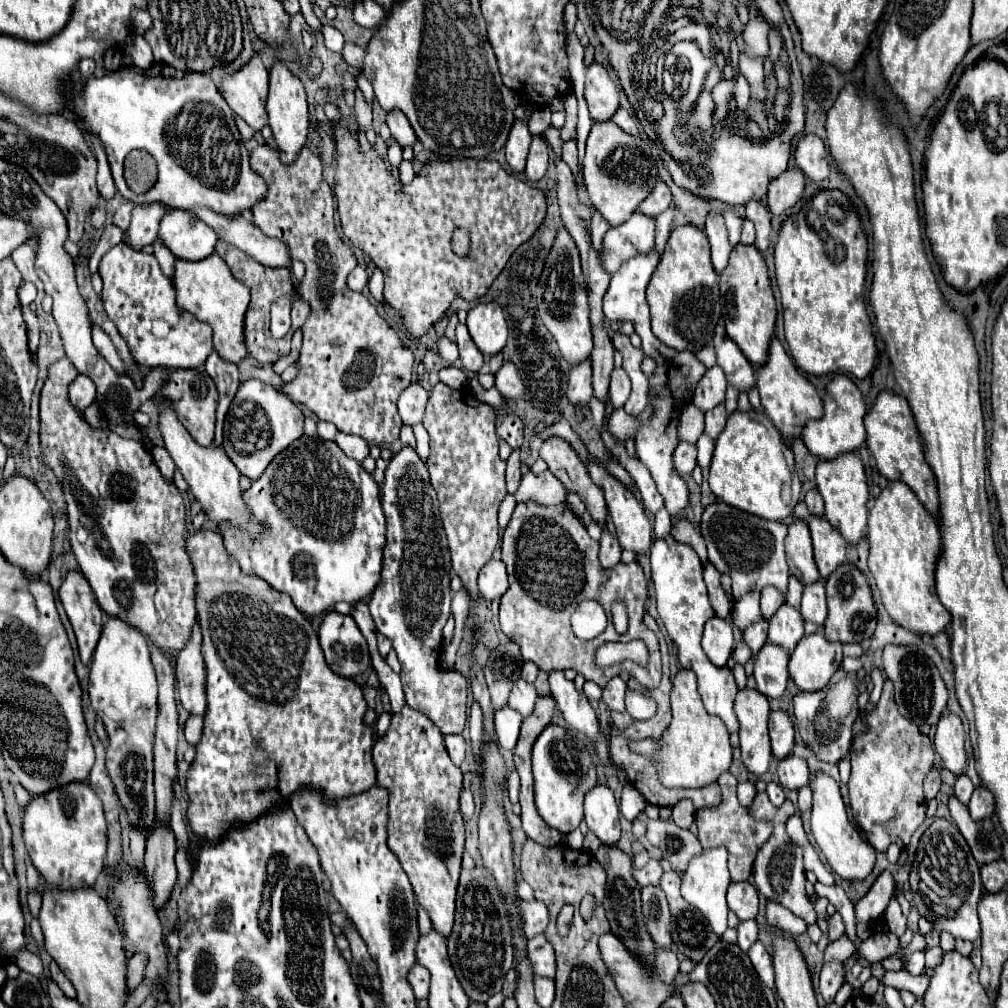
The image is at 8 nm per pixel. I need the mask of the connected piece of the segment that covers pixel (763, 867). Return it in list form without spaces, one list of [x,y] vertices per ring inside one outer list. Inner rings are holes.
[[[758,793],[754,797],[754,801],[752,801],[752,805],[748,807],[748,811],[750,811],[750,815],[754,819],[758,819],[758,821],[770,821],[772,823],[772,835],[760,847],[758,857],[754,861],[754,881],[756,881],[758,891],[762,895],[766,895],[766,899],[776,901],[776,903],[784,905],[790,911],[796,911],[796,913],[800,913],[800,911],[812,911],[812,923],[816,923],[816,913],[814,913],[812,901],[810,901],[810,897],[806,895],[806,889],[804,889],[806,877],[804,877],[802,849],[786,833],[786,821],[794,815],[796,807],[788,799],[780,807],[776,807],[776,805],[770,803],[770,799],[768,799],[766,793]]]

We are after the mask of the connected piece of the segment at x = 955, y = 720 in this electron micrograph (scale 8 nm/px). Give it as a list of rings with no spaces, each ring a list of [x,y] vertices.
[[[944,713],[936,725],[934,747],[940,753],[944,767],[954,775],[964,773],[966,751],[964,751],[964,727],[958,715]]]

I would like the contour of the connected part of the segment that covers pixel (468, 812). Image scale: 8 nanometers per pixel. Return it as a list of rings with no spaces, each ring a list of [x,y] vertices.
[[[464,789],[464,791],[462,791],[462,797],[460,797],[460,809],[462,809],[464,819],[470,819],[470,817],[474,815],[474,799],[472,799],[470,789]]]

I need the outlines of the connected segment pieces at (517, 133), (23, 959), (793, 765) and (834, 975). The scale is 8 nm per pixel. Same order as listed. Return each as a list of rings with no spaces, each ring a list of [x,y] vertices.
[[[514,121],[506,141],[506,161],[516,173],[524,173],[530,141],[532,141],[532,135],[528,131],[528,125],[522,121]]]
[[[20,951],[16,955],[16,965],[22,969],[22,971],[28,971],[30,975],[38,975],[40,981],[44,983],[46,977],[44,977],[44,967],[42,967],[42,961],[38,955],[30,953],[30,951]]]
[[[790,755],[778,763],[778,777],[780,777],[780,785],[784,789],[800,791],[810,779],[810,771],[808,771],[806,761],[802,757]]]
[[[824,963],[822,973],[820,973],[820,995],[824,997],[826,1003],[834,1001],[840,985],[844,983],[844,971],[840,963]]]

